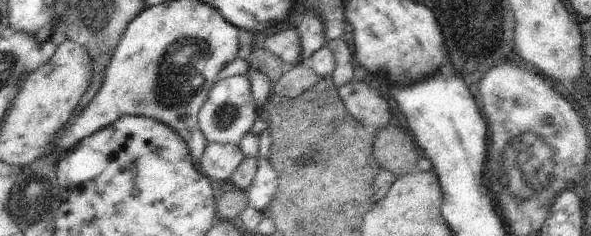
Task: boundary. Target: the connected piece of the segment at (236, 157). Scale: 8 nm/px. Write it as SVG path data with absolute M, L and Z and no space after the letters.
M207 143L197 168L211 180L229 182L244 158L240 146L234 143Z

